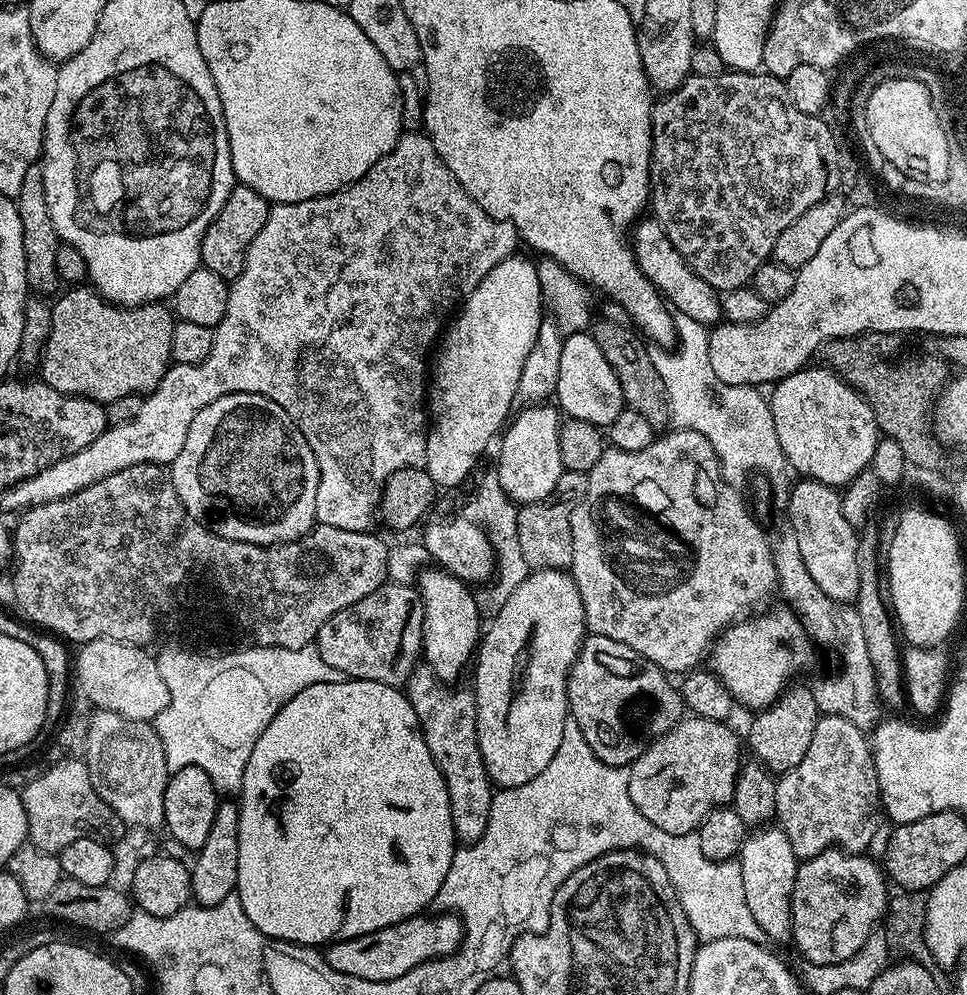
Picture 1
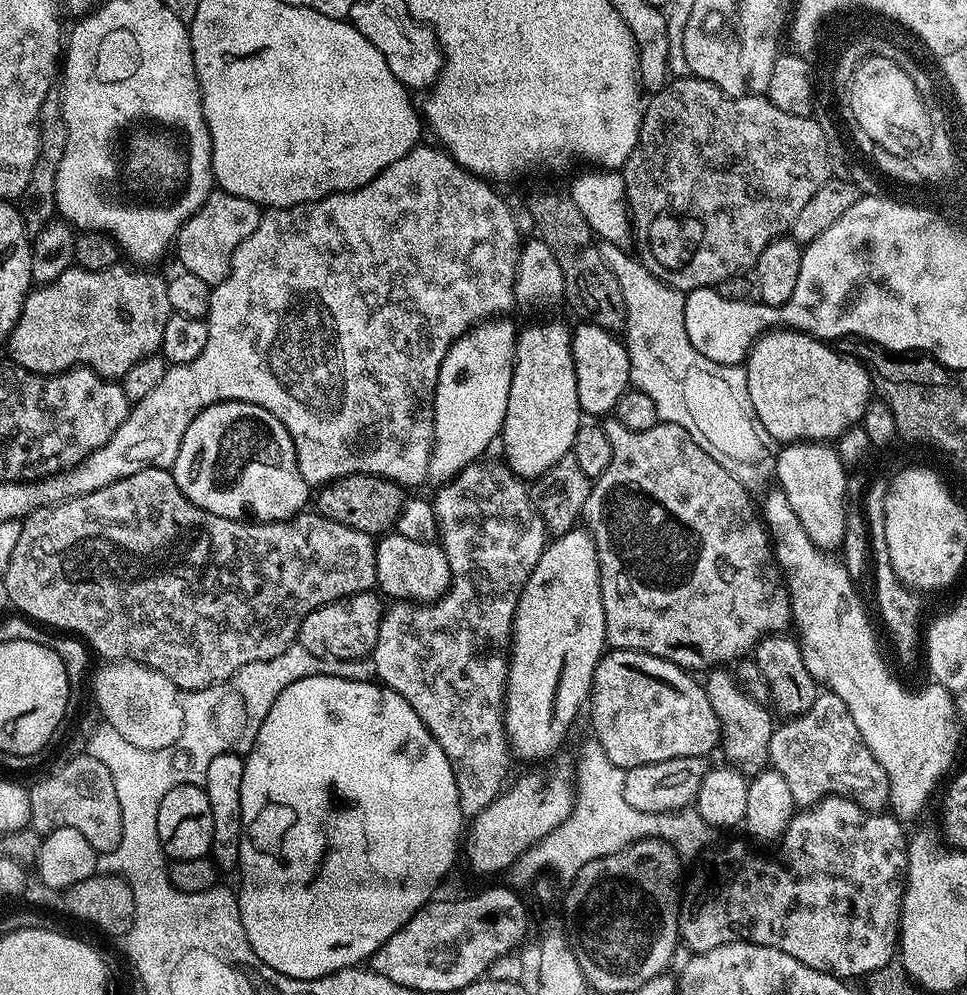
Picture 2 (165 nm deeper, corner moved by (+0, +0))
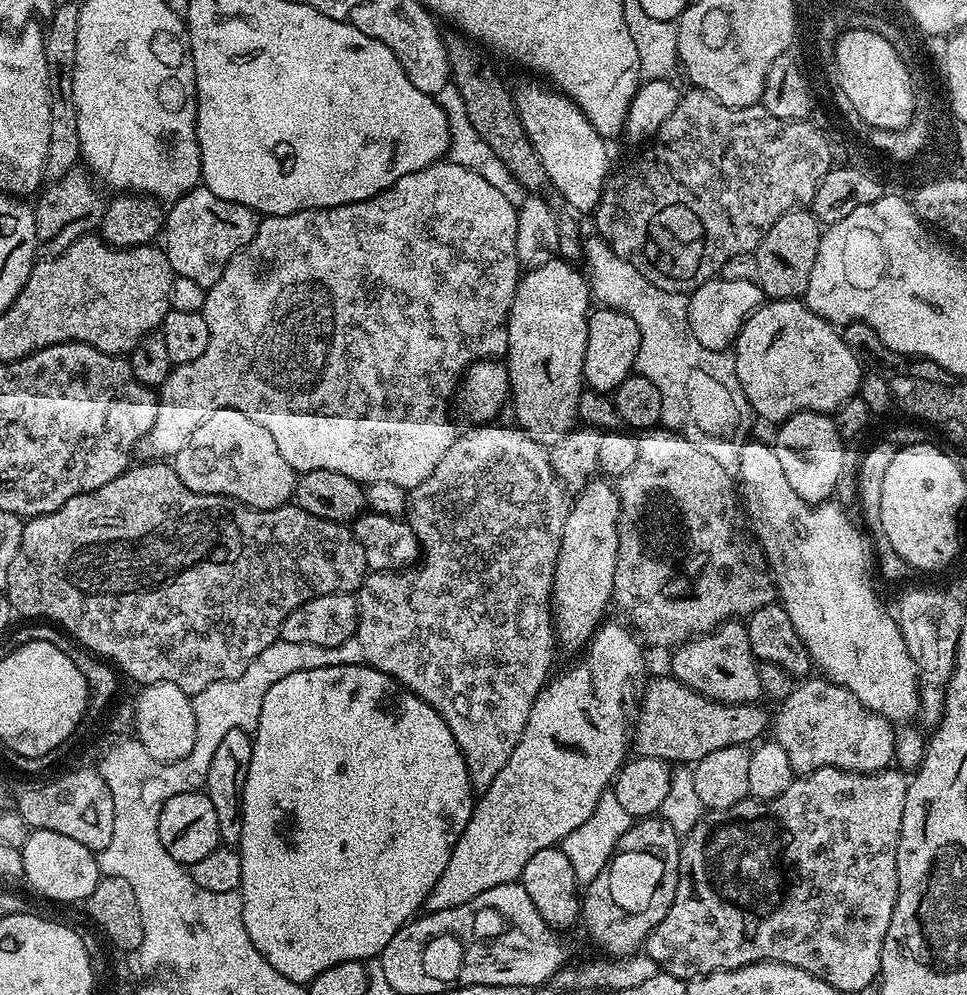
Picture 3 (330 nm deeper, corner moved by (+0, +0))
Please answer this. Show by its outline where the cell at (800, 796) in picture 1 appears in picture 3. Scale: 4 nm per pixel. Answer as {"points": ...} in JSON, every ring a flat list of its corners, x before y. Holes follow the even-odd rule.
{"points":[[827,678,812,679,797,683,790,698,779,701,780,709,774,712,774,739,790,754,793,773,807,774,819,768,880,772,889,767,898,735,893,721,864,708,841,684]]}

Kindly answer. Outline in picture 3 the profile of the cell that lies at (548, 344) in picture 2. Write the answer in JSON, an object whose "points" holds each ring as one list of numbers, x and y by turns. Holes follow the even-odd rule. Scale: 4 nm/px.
{"points":[[553,258,548,260,542,266,537,268,529,268,521,275,516,293,514,294,514,302,508,311,508,323,506,325,506,337,508,336,508,360,506,359,506,367,508,369,508,386,510,389,510,408,516,411,515,423,526,434,530,434,530,438,534,438,539,444,551,446,578,424,578,402,580,395,586,391,584,383,584,359,586,358,586,338,588,337,588,317,590,315,590,284,586,279,583,271,576,270,577,265,563,258]]}

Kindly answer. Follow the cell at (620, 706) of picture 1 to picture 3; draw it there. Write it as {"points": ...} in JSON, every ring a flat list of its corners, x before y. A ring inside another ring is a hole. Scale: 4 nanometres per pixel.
{"points":[[665,674,650,681,644,688,640,713,634,716,635,751,642,756,669,762,677,760,677,765,692,766,697,760,706,758,706,754,714,754,714,750,751,745,770,728,770,712,762,705,760,702,721,704]]}

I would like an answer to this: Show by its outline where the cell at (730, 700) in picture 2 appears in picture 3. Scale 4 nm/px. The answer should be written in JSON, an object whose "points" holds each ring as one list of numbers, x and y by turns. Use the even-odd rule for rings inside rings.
{"points":[[739,619,727,620,705,636,680,645,671,653,671,675,695,692,721,704,754,704,761,699,756,656,750,650,748,629]]}

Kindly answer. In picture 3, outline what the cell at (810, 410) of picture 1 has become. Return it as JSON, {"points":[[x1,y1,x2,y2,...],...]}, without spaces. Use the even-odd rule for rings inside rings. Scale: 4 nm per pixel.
{"points":[[800,298,769,299,761,303,736,336,734,355,738,382,742,382,742,390,750,402,753,413,759,419,761,416,764,420,783,422,799,412,832,414,860,391,860,357,850,350,850,346,846,346,837,325,814,314]]}

